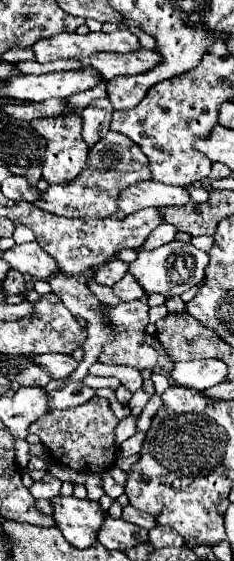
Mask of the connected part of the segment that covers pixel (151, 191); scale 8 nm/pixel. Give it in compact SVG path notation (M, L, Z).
M145 180L145 182L137 182L135 186L129 186L125 190L121 190L119 194L119 210L123 210L125 214L133 214L141 208L165 208L165 206L183 206L187 204L189 192L187 188L181 186L167 186L155 180Z

